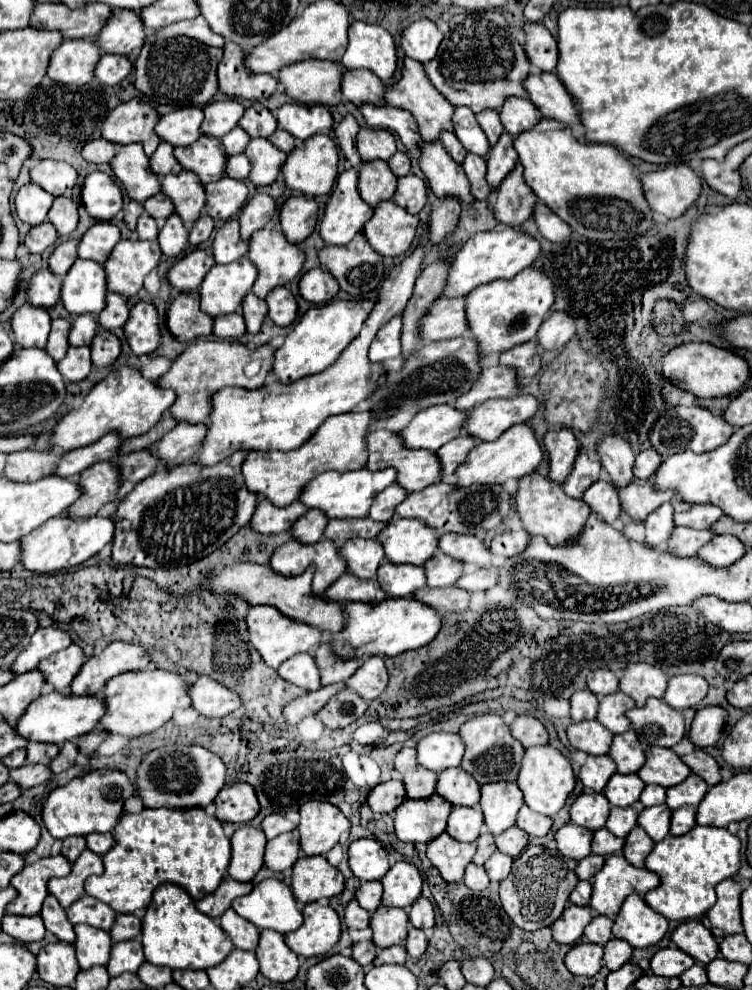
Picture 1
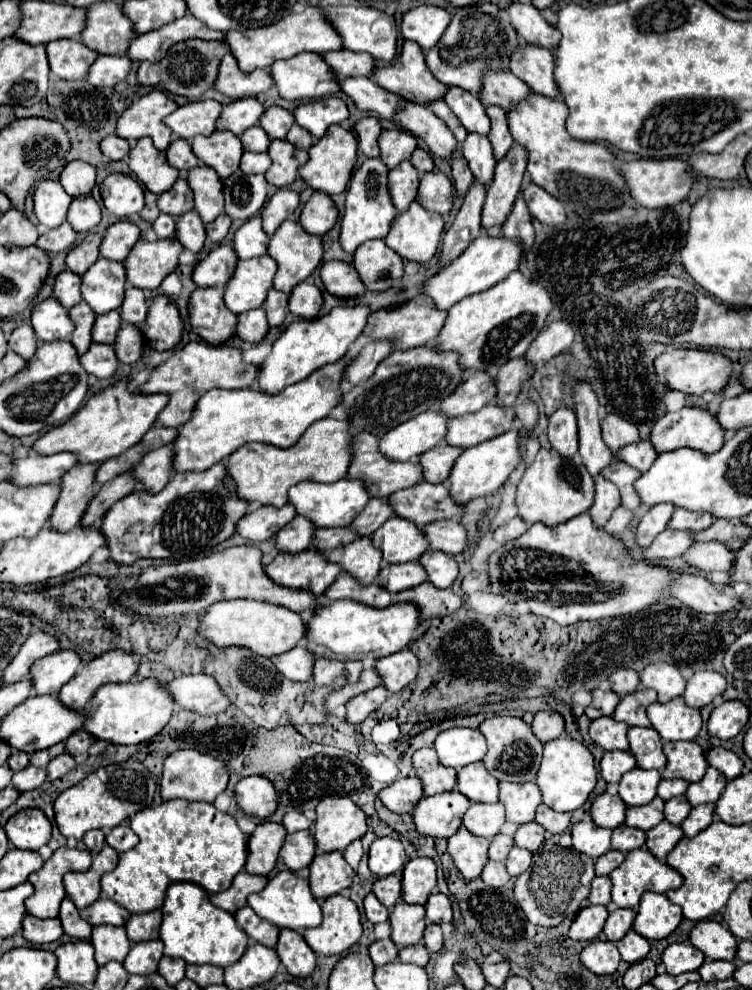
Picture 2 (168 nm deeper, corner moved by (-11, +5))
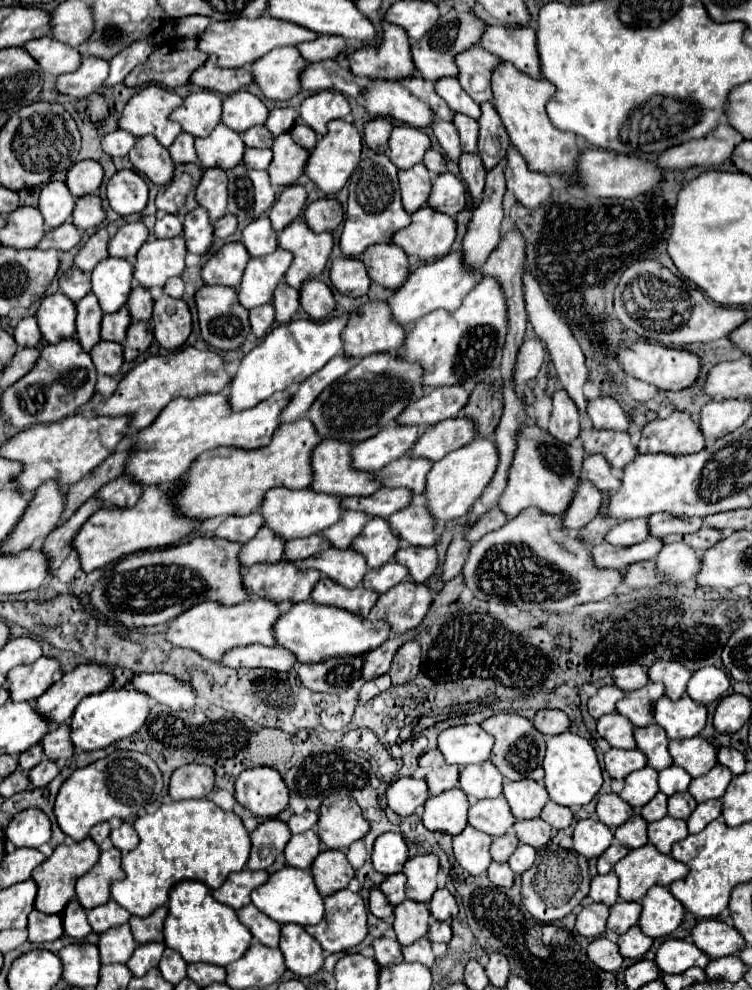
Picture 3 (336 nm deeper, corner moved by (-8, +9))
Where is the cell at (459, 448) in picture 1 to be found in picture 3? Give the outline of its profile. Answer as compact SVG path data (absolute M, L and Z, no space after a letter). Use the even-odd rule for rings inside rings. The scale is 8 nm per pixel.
M403 456L379 470L377 480L381 480L381 486L387 488L409 488L413 498L417 498L425 490L425 476L429 470L429 460Z

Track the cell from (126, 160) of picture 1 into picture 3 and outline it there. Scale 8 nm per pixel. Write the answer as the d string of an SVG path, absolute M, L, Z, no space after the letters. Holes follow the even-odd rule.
M143 136L137 140L135 148L129 152L129 160L133 168L147 176L153 184L165 186L173 178L173 160L165 146L161 146L155 136Z

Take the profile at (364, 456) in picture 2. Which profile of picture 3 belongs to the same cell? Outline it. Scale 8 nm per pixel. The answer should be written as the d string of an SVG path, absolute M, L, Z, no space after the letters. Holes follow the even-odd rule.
M323 440L311 456L315 492L333 492L333 496L369 496L379 490L373 474L359 472L351 466L351 444Z

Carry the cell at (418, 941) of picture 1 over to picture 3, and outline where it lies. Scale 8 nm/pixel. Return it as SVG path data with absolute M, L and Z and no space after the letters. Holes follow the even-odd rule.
M431 922L431 926L429 926L429 940L431 942L449 942L451 940L451 936L453 936L453 932L451 932L451 926L449 926L449 922Z

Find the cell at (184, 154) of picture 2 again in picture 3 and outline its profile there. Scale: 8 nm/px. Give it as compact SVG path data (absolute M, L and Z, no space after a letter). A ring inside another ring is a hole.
M181 132L175 142L169 146L169 154L173 158L173 162L181 164L181 162L195 162L197 160L197 152L195 152L195 146L193 146L195 138L187 132Z

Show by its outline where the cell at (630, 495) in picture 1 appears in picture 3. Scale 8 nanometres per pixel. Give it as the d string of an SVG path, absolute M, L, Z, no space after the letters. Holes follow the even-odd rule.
M587 456L583 460L583 468L581 468L581 482L587 480L593 486L597 486L601 492L613 492L617 490L617 486L621 484L621 480L617 478L617 472L607 464L607 460L603 456Z

